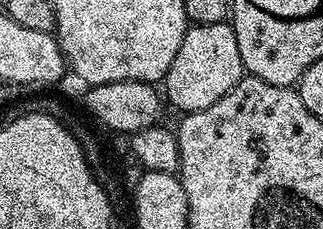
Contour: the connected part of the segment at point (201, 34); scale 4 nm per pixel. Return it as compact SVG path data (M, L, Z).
M231 23L192 24L182 38L182 46L178 46L178 54L174 54L174 62L170 62L170 70L164 75L162 92L167 103L169 100L177 108L177 113L197 112L214 106L245 75L242 54L238 54L238 38Z

